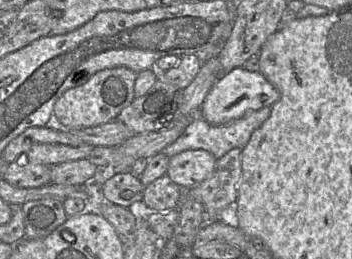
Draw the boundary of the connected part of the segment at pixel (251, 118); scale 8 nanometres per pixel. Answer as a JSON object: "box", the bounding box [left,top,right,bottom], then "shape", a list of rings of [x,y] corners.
{"box":[163,106,271,159],"shape":[[[265,106],[221,125],[209,124],[196,114],[190,119],[183,134],[175,142],[164,148],[163,152],[170,158],[183,151],[203,149],[210,152],[216,159],[221,158],[234,148],[243,149],[250,140],[252,133],[268,119],[270,114],[271,106]]]}

